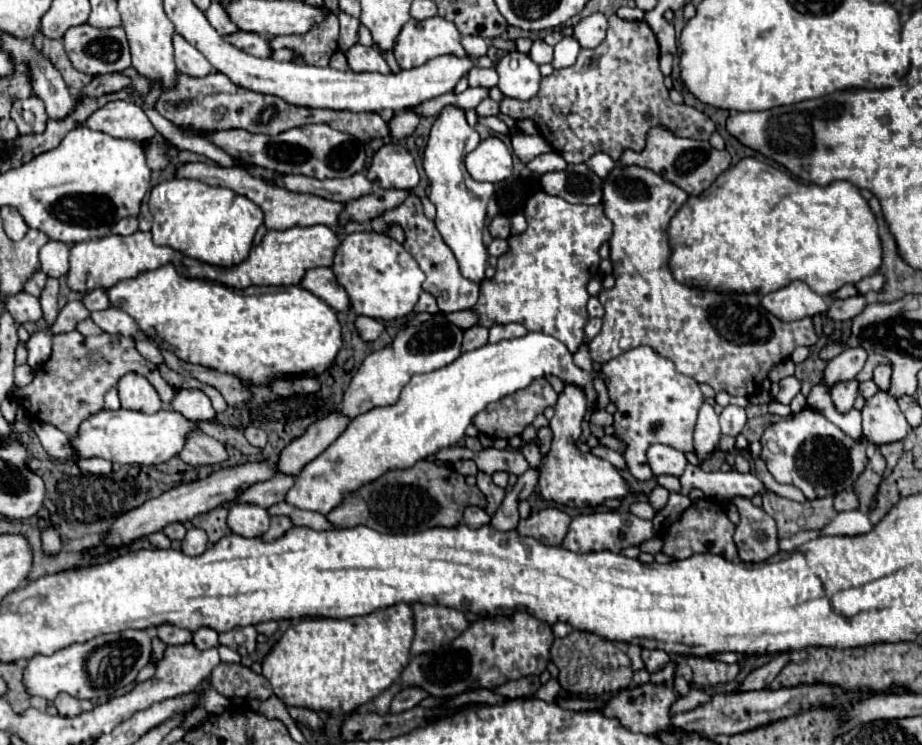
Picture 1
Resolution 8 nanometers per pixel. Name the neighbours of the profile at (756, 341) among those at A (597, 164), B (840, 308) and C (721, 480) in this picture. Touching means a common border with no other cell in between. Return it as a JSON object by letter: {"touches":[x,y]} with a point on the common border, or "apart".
{"A":{"touches":[609,171]},"B":"apart","C":"apart"}

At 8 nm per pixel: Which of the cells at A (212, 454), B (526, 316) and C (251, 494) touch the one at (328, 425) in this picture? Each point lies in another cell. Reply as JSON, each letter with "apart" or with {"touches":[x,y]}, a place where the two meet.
{"A":"apart","B":"apart","C":{"touches":[286,473]}}

